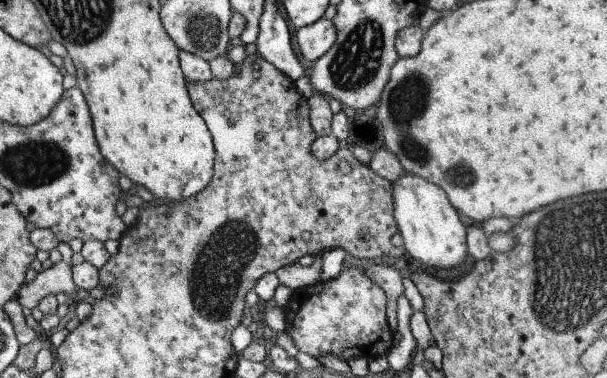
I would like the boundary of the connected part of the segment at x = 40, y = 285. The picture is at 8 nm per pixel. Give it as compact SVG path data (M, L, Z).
M60 260L46 270L37 273L30 283L23 282L16 299L21 307L34 309L46 295L64 293L69 301L74 300L76 287L71 278L71 266Z

